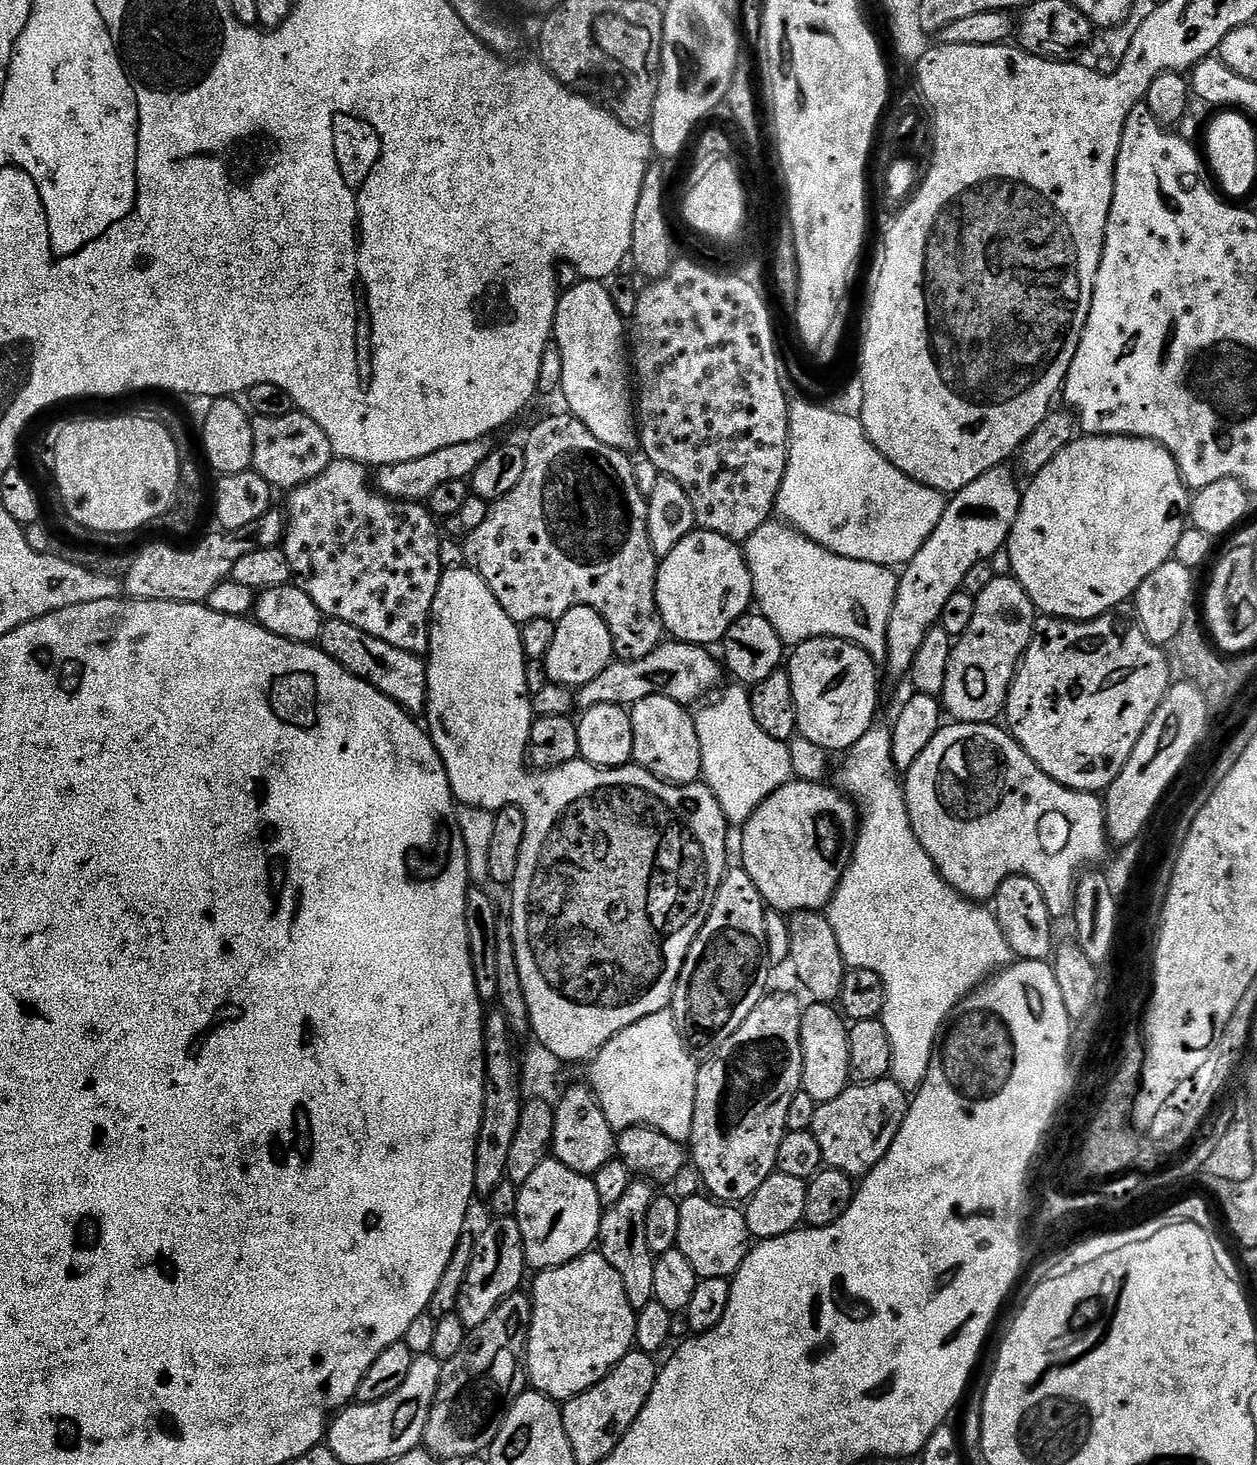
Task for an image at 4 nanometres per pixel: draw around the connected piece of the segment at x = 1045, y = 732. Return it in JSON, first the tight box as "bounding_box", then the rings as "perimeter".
{"bounding_box":[1003,610,1169,794],"perimeter":[[[1113,610],[1102,614],[1093,620],[1059,620],[1056,616],[1041,615],[1037,619],[1030,642],[1026,646],[1024,656],[1020,660],[1020,665],[1016,667],[1016,677],[1012,680],[1012,685],[1008,691],[1008,702],[1004,706],[1003,715],[1008,716],[1007,731],[1012,733],[1012,737],[1030,754],[1034,761],[1047,776],[1054,778],[1062,786],[1073,788],[1079,792],[1090,792],[1093,794],[1103,793],[1115,780],[1118,774],[1126,766],[1130,754],[1134,754],[1134,746],[1138,746],[1138,738],[1146,730],[1150,718],[1154,718],[1154,710],[1169,695],[1168,688],[1168,660],[1164,657],[1164,652],[1159,648],[1159,643],[1154,642],[1153,637],[1141,630],[1135,615],[1124,613],[1124,610]]]}

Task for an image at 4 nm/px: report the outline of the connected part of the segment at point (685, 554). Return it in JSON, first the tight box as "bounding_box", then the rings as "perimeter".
{"bounding_box":[656,531,754,646],"perimeter":[[[692,531],[686,538],[682,538],[682,542],[678,542],[678,546],[674,546],[674,550],[670,550],[670,554],[659,561],[656,569],[656,601],[667,635],[673,641],[701,646],[719,645],[730,626],[734,626],[734,622],[754,604],[752,574],[744,557],[743,547],[722,534]]]}

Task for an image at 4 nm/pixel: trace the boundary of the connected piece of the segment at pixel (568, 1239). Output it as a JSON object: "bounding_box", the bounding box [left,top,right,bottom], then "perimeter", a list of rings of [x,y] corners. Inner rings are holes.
{"bounding_box":[514,1158,602,1269],"perimeter":[[[546,1158],[538,1166],[538,1170],[534,1170],[534,1174],[530,1174],[530,1178],[526,1178],[526,1182],[519,1185],[517,1192],[520,1193],[516,1196],[514,1215],[522,1230],[522,1242],[529,1269],[557,1268],[568,1264],[574,1258],[584,1255],[597,1243],[602,1205],[592,1176],[578,1174],[555,1158]]]}

